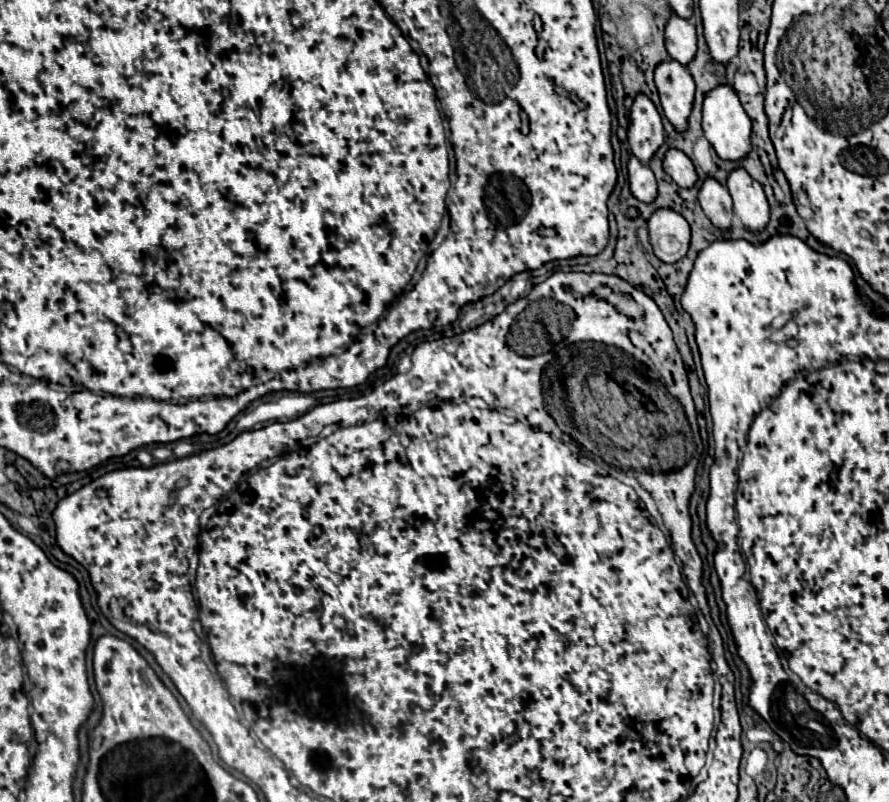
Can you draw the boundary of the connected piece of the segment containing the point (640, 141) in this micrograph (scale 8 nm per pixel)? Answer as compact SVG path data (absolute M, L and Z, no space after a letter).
M639 92L631 106L631 118L627 128L627 138L633 154L647 164L655 150L663 144L663 124L655 104Z

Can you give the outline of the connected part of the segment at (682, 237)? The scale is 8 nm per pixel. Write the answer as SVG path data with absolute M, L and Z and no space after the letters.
M659 208L647 220L653 252L663 262L677 262L689 248L689 224L673 208Z

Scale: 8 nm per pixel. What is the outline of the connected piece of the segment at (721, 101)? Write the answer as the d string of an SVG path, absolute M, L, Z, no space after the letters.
M719 84L719 88L713 88L703 98L703 132L711 142L711 146L715 148L715 152L719 154L719 158L723 160L741 160L751 150L751 142L749 142L751 120L731 86Z

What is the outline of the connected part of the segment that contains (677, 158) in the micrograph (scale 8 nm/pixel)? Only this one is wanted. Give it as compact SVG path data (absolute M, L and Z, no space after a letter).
M671 148L665 152L663 158L663 170L681 186L681 188L691 188L697 180L693 162L677 148Z

